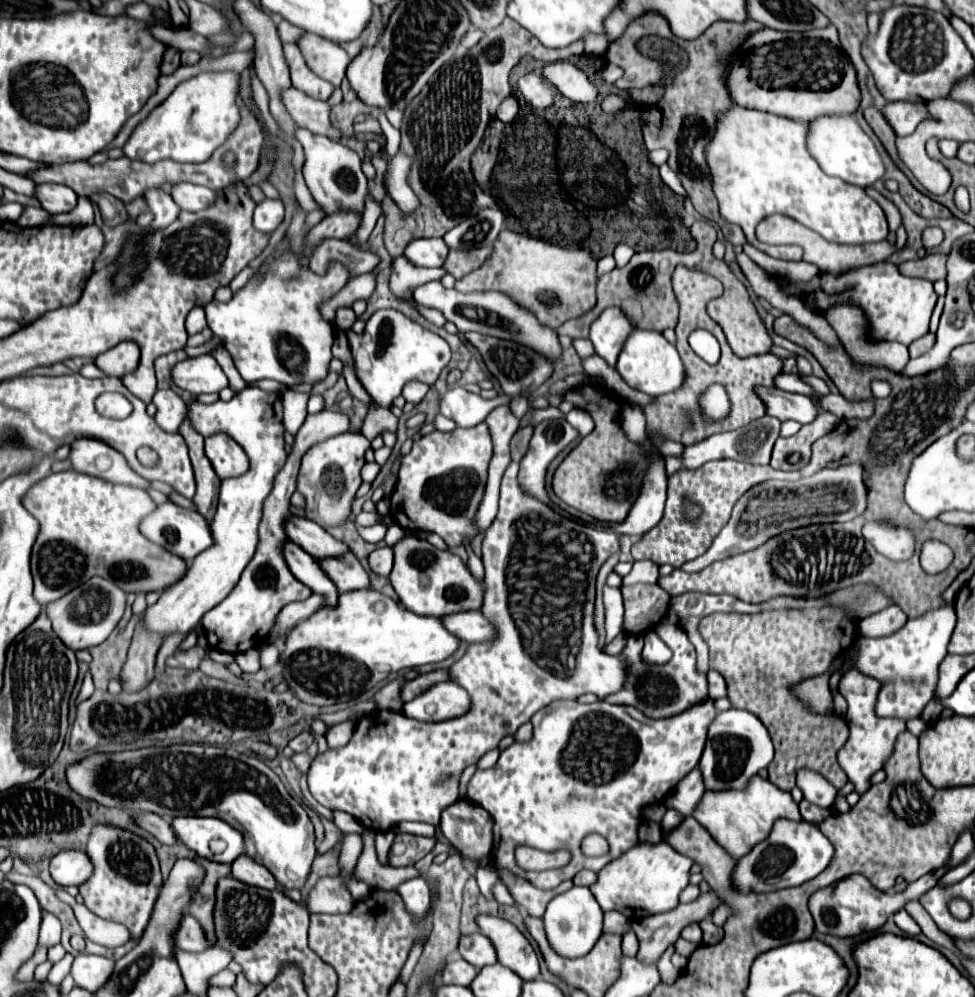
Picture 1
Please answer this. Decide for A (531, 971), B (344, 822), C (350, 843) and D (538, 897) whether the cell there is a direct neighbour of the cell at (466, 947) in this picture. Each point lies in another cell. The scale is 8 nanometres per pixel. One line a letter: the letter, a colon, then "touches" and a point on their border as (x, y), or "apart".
A: touches (490, 943)
B: apart
C: apart
D: apart

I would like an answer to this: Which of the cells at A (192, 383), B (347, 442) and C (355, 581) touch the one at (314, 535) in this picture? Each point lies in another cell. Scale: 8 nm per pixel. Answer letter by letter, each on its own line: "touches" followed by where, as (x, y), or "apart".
A: apart
B: touches (316, 523)
C: touches (331, 557)

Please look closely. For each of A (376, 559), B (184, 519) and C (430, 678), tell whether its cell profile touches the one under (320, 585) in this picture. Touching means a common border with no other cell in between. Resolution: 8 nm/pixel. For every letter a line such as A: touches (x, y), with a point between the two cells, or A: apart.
A: apart
B: apart
C: apart

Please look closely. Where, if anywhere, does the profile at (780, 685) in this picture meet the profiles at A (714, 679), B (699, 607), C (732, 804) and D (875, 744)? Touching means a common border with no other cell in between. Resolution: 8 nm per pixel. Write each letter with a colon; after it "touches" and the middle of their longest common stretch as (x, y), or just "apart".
A: touches (722, 677)
B: touches (721, 612)
C: touches (776, 786)
D: touches (840, 749)

